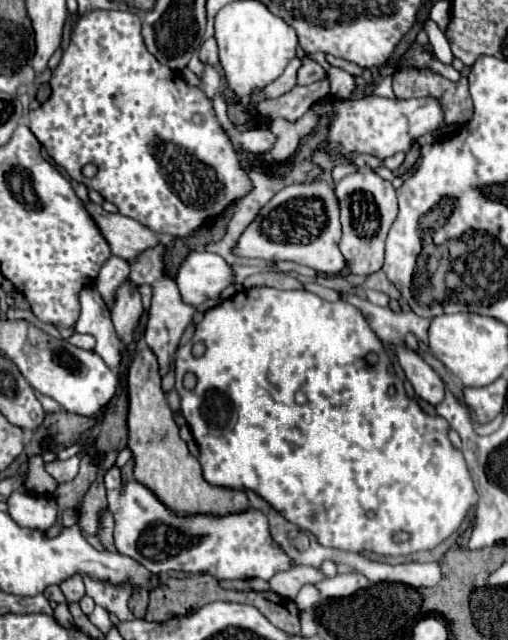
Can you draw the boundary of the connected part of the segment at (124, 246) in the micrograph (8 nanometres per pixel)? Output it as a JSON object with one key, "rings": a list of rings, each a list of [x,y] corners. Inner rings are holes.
{"rings":[[[85,202],[83,206],[99,226],[103,238],[111,246],[111,252],[115,256],[125,258],[127,262],[131,262],[145,248],[161,242],[155,232],[151,232],[149,228],[143,228],[137,220],[131,220],[121,214],[109,214],[93,202]]]}

